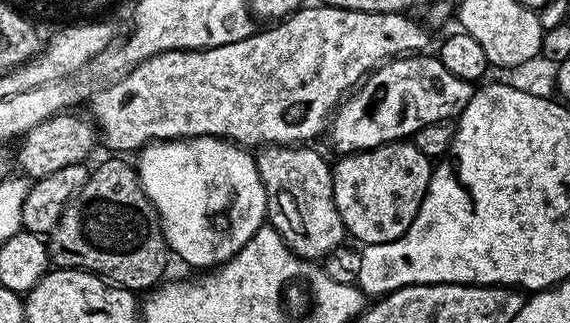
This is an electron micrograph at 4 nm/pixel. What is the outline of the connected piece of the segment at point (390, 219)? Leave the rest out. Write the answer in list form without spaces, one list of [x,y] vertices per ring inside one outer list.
[[[407,139],[394,140],[391,144],[383,144],[377,148],[366,148],[363,152],[344,154],[337,164],[331,165],[332,185],[334,186],[334,206],[338,206],[338,214],[344,223],[344,231],[349,237],[361,240],[361,245],[385,244],[394,242],[410,230],[418,210],[422,206],[424,196],[430,186],[433,161],[422,150],[418,150],[415,142]]]

